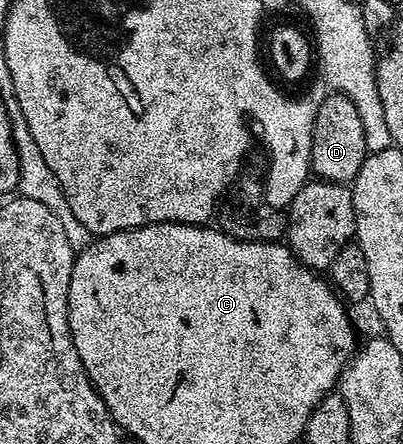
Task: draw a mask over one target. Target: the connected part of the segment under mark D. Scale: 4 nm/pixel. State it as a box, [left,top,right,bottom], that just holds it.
[310,92,368,183]

